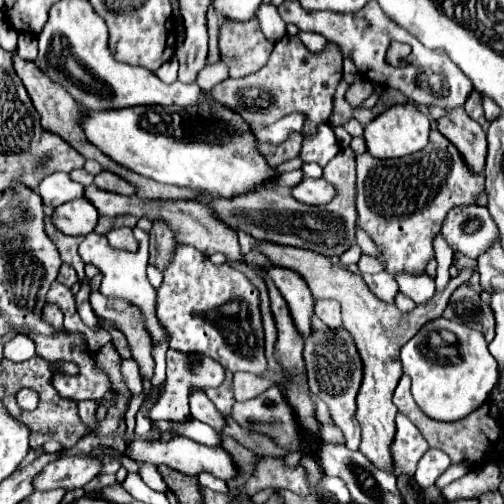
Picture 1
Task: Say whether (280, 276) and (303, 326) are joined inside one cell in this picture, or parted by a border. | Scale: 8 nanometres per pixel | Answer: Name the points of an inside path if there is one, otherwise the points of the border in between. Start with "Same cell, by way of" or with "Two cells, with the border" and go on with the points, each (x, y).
Same cell, by way of (295, 300)

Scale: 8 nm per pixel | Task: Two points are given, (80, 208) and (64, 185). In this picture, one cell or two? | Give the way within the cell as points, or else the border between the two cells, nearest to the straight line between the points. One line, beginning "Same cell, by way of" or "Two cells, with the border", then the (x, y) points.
Two cells, with the border (55, 209), (58, 206), (65, 204), (66, 202), (70, 202), (70, 200), (75, 200), (76, 198), (84, 197)

